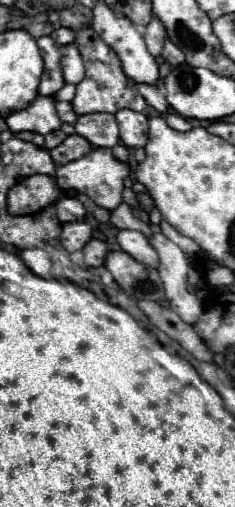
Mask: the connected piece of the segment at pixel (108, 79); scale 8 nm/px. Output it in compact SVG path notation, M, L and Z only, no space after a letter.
M83 26L75 36L75 46L79 48L83 62L85 62L85 78L77 84L77 94L73 98L73 110L75 114L91 114L91 112L109 112L117 114L121 108L131 108L137 112L143 112L147 102L137 92L135 86L127 82L127 76L123 74L121 62L117 54L97 36L97 32L91 26Z

